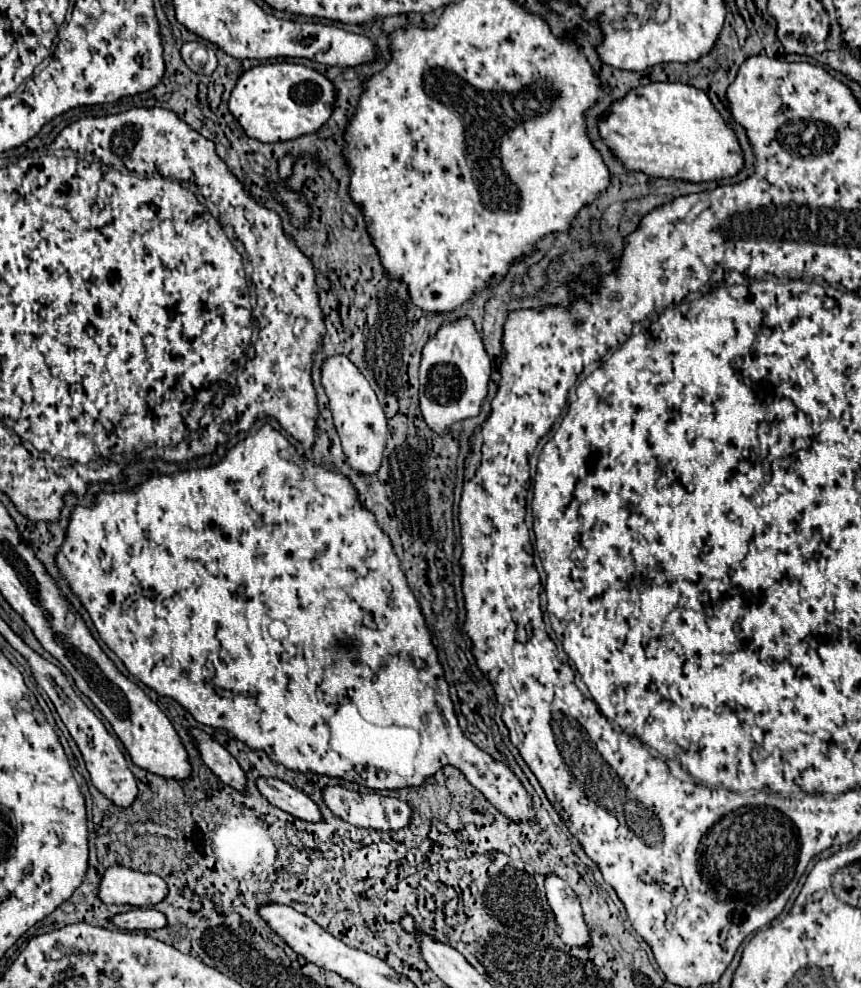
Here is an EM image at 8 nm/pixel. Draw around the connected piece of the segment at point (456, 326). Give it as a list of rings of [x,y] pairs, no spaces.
[[[471,319],[443,325],[435,339],[423,347],[419,367],[419,403],[425,423],[437,435],[447,435],[455,423],[477,417],[487,397],[491,361]]]

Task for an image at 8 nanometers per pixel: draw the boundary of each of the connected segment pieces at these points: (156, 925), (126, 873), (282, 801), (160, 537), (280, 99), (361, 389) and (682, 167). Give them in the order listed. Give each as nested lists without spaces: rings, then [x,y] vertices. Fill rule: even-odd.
[[[133,909],[115,915],[113,923],[125,931],[155,931],[167,925],[167,917],[155,909]]]
[[[121,865],[109,867],[99,887],[99,899],[107,905],[149,907],[161,903],[167,893],[167,883],[159,875],[133,871]]]
[[[257,779],[257,787],[271,805],[283,809],[285,813],[291,813],[293,817],[309,823],[323,821],[323,815],[317,803],[309,799],[305,793],[293,789],[289,783],[283,783],[279,779]]]
[[[265,423],[259,431],[227,449],[225,457],[203,469],[177,471],[173,475],[151,473],[147,481],[127,491],[99,491],[97,501],[89,507],[75,505],[69,517],[65,539],[55,553],[55,565],[67,579],[71,591],[79,597],[81,605],[89,611],[101,639],[107,647],[125,663],[127,671],[141,683],[157,691],[159,695],[175,699],[187,709],[201,725],[227,731],[229,739],[243,741],[253,751],[265,751],[267,757],[291,771],[313,773],[325,777],[337,777],[349,783],[363,785],[371,791],[395,791],[405,787],[419,787],[425,779],[433,777],[445,765],[453,765],[465,773],[467,780],[485,796],[485,799],[513,823],[535,823],[535,809],[521,781],[505,765],[495,761],[485,751],[477,749],[465,739],[457,715],[449,697],[449,685],[445,681],[443,667],[439,663],[437,649],[431,643],[431,631],[425,623],[421,607],[407,585],[407,577],[399,557],[393,553],[389,535],[377,525],[373,511],[359,503],[357,489],[351,479],[339,473],[333,465],[313,465],[305,459],[299,463],[291,457],[289,441]],[[281,619],[289,627],[289,637],[275,641],[269,637],[269,623]],[[353,705],[359,719],[355,719],[355,731],[347,731],[345,739],[335,739],[329,729],[331,717],[343,707]]]
[[[263,63],[239,75],[229,97],[229,111],[249,137],[277,143],[317,131],[329,119],[333,103],[335,87],[321,73],[297,63]]]
[[[333,355],[323,361],[321,383],[329,397],[331,413],[333,413],[335,427],[341,437],[347,461],[355,471],[363,475],[373,475],[381,465],[381,455],[383,455],[385,437],[387,437],[387,419],[375,397],[375,391],[371,389],[363,373],[345,355]]]
[[[649,83],[629,91],[609,107],[609,115],[599,121],[599,133],[627,169],[643,171],[649,177],[703,183],[735,177],[743,169],[743,151],[735,131],[725,123],[707,93],[685,83]]]

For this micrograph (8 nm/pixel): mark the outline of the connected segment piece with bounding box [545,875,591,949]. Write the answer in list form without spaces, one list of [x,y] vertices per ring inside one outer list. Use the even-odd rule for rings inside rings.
[[[547,875],[545,889],[547,889],[547,901],[555,913],[555,923],[561,929],[559,933],[561,941],[569,947],[589,949],[591,933],[583,919],[583,911],[573,889],[557,875]]]

